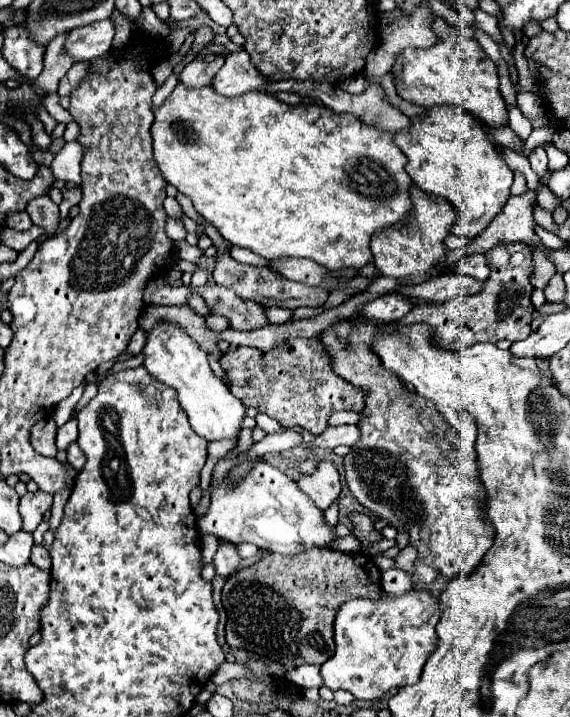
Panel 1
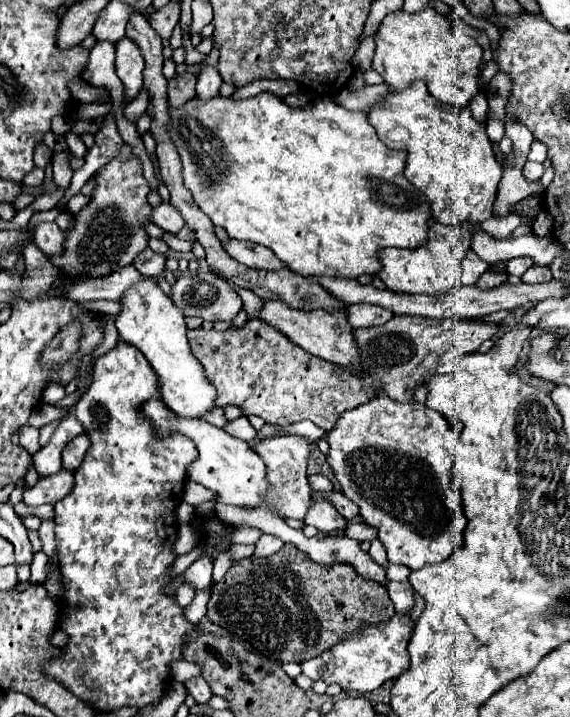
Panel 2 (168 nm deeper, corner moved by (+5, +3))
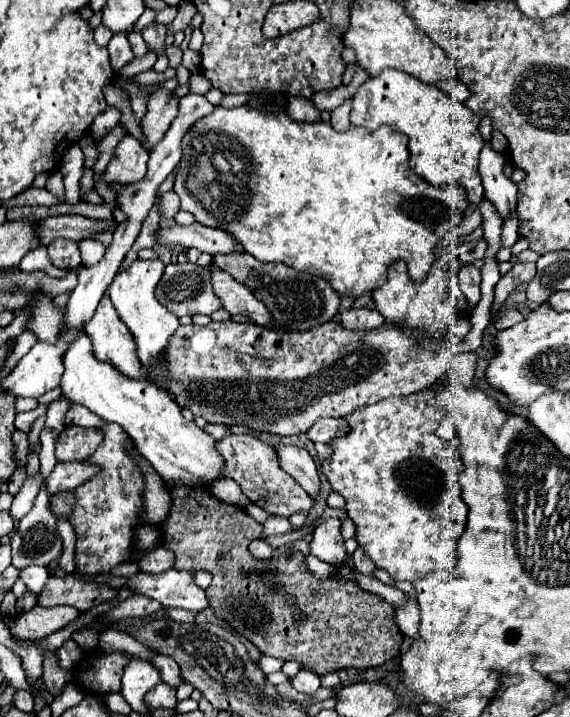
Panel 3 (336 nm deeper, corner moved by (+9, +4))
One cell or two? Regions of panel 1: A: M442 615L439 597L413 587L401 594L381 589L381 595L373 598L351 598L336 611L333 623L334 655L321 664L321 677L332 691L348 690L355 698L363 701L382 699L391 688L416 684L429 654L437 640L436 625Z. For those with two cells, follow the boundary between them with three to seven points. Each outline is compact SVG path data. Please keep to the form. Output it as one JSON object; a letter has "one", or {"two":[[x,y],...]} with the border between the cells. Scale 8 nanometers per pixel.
{"A":"one"}

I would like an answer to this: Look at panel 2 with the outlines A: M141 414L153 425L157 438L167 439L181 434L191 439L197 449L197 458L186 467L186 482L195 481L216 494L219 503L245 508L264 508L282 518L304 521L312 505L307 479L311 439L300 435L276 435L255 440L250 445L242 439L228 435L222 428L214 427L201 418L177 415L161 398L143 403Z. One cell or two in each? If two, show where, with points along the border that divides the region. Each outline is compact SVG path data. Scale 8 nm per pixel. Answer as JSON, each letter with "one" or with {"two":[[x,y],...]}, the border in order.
{"A":{"two":[[251,445],[264,464],[268,484],[268,491],[264,497],[274,511]]}}

